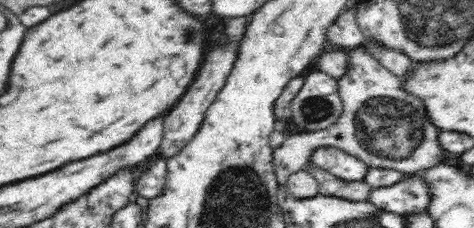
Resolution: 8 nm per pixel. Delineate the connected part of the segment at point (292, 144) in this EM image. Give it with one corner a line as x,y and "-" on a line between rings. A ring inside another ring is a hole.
363,44
348,55
347,72
338,80
343,114
329,128
288,136
285,144
274,150
274,173
279,186
285,187
290,174
305,168
310,155
320,147
339,148
369,164
369,168
398,170
405,174
427,170
443,160
445,149
437,142
439,128
427,120
423,102
417,96
403,92
401,78
383,68

